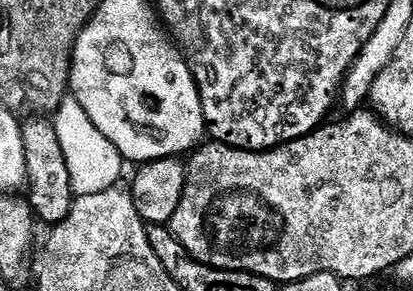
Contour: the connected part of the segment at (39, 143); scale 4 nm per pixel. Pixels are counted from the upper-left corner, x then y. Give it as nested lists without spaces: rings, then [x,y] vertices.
[[[33,117],[25,119],[22,126],[23,149],[26,150],[26,177],[28,179],[27,201],[36,218],[48,225],[63,222],[73,209],[73,186],[71,173],[67,169],[67,157],[63,157],[63,145],[59,145],[59,137],[54,120],[49,117]]]

